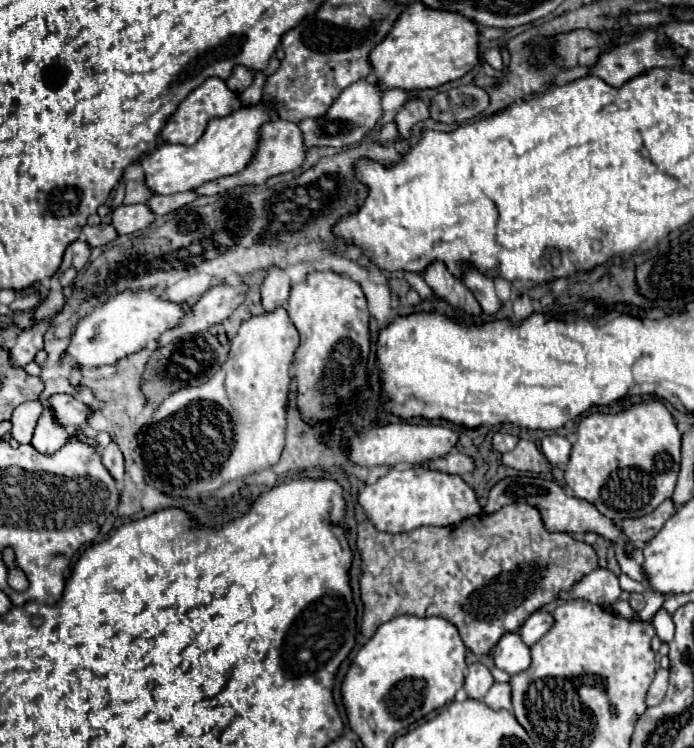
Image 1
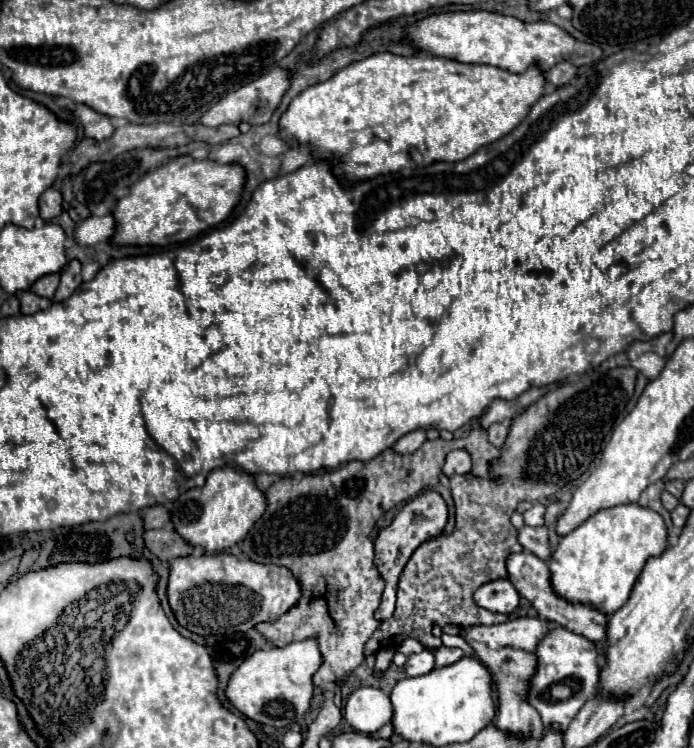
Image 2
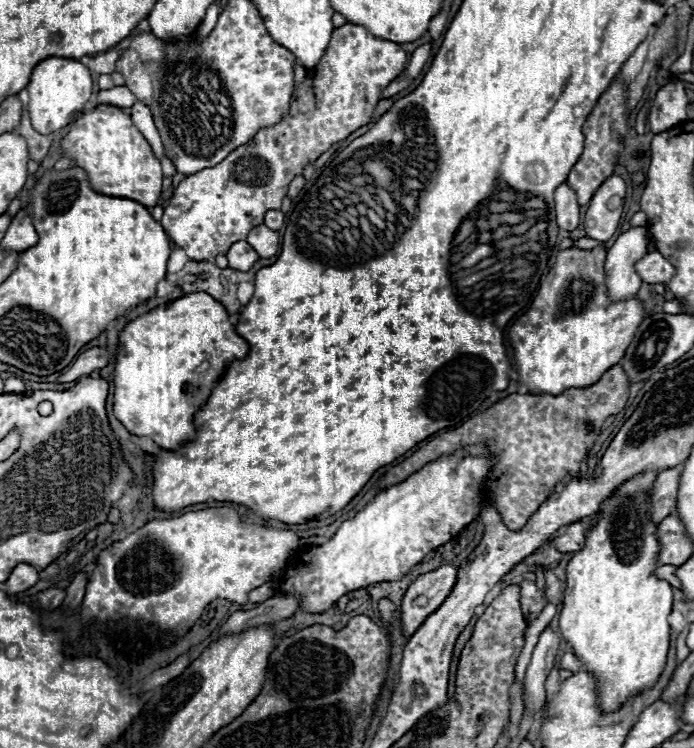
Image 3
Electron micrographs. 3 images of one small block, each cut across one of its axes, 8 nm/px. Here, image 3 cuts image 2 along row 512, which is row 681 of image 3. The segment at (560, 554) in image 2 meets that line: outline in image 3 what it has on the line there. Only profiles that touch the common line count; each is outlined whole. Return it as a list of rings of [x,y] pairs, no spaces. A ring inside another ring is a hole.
[[[646,472],[624,482],[594,516],[596,524],[586,534],[586,546],[576,552],[566,568],[566,592],[564,608],[560,612],[560,632],[562,638],[572,646],[574,654],[582,662],[582,670],[592,674],[598,690],[600,712],[616,712],[630,698],[650,690],[664,666],[670,648],[670,624],[668,616],[672,612],[672,586],[654,576],[656,554],[660,544],[656,540],[656,524],[650,520],[648,488],[656,480],[656,472]]]

